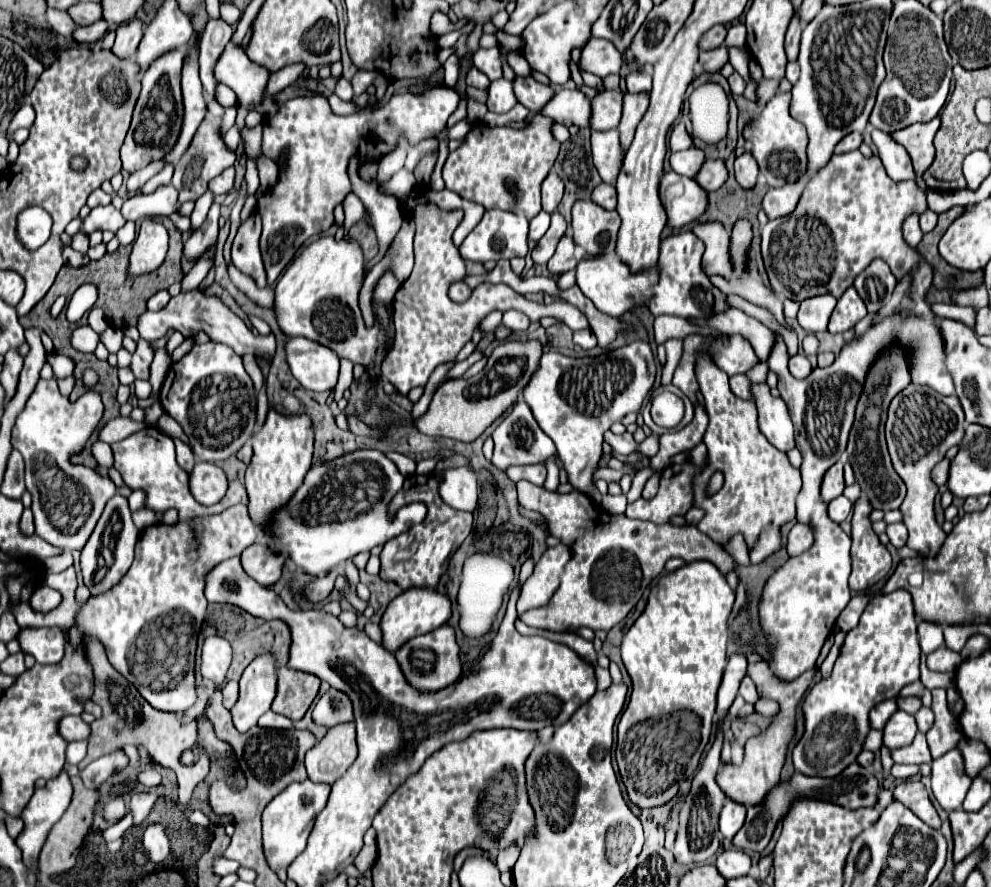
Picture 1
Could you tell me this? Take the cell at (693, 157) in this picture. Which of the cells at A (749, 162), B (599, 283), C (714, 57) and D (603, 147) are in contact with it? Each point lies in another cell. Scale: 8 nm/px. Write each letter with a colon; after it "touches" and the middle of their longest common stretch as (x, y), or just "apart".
A: apart
B: apart
C: apart
D: apart

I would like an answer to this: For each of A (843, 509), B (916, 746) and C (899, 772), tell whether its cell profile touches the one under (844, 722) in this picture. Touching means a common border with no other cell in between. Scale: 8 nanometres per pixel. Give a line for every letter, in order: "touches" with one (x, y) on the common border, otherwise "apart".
A: apart
B: apart
C: apart

